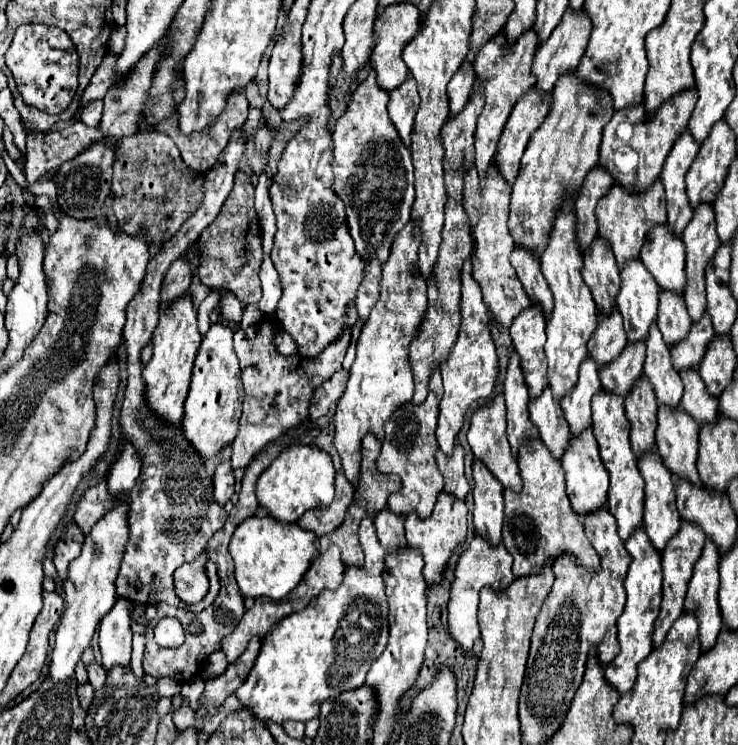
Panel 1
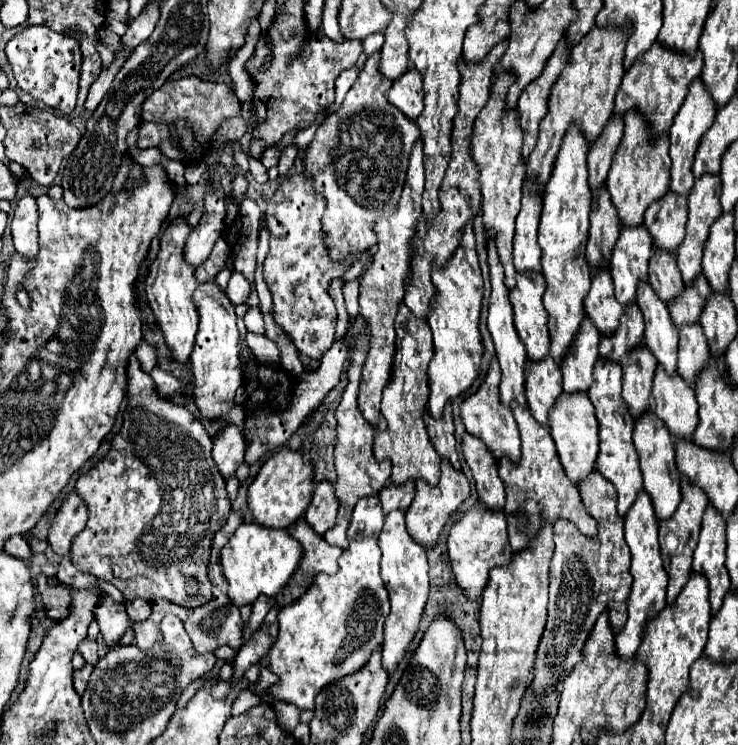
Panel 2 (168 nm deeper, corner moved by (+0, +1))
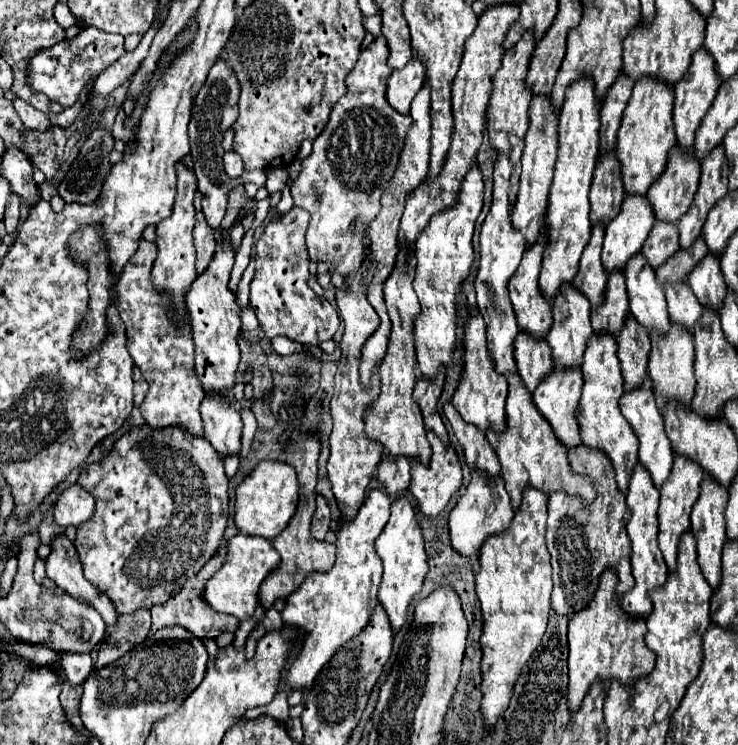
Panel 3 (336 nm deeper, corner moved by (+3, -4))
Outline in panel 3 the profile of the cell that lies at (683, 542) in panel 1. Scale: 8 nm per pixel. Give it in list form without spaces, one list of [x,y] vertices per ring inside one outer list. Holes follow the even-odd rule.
[[[675,457],[671,475],[661,491],[661,505],[659,505],[659,547],[663,551],[665,563],[669,567],[669,573],[675,571],[677,567],[677,551],[679,551],[679,539],[683,533],[687,533],[691,529],[689,523],[689,515],[693,505],[699,499],[699,491],[701,491],[701,479],[703,479],[703,471],[699,471],[699,467],[695,467],[695,463],[691,463],[689,459],[679,459]]]

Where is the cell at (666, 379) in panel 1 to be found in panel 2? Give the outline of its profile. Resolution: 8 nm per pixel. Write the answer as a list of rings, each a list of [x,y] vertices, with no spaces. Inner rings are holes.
[[[642,282],[642,286],[638,286],[638,294],[636,294],[636,304],[640,306],[642,314],[644,314],[644,344],[652,350],[652,354],[656,356],[658,364],[662,364],[666,368],[666,372],[676,372],[676,354],[678,354],[678,328],[674,326],[672,318],[670,318],[670,310],[668,306],[654,294],[654,290],[650,290],[648,282]]]

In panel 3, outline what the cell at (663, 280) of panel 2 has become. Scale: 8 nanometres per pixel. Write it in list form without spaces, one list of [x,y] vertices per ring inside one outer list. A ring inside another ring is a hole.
[[[655,223],[647,243],[643,243],[643,257],[653,267],[659,269],[667,259],[671,259],[679,251],[679,231],[675,227],[667,227],[667,223]]]

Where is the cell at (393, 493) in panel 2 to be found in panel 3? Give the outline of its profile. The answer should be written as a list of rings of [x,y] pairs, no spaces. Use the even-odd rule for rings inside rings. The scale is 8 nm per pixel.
[[[383,455],[383,463],[377,467],[377,481],[391,497],[399,497],[409,489],[409,459],[391,459]]]

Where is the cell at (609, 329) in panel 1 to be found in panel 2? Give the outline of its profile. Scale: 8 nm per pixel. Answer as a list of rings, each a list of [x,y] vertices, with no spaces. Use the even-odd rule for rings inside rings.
[[[606,268],[592,270],[592,286],[590,294],[586,294],[584,306],[600,334],[612,334],[618,328],[624,306],[614,298],[614,284]]]

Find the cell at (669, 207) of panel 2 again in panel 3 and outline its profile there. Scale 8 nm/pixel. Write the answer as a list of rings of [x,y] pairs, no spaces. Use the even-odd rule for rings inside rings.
[[[673,147],[667,171],[651,185],[647,199],[653,207],[655,219],[663,223],[679,221],[693,203],[701,165],[691,155],[679,155],[679,147]]]

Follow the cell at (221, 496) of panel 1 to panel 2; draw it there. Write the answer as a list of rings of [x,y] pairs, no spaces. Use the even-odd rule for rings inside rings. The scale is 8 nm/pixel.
[[[228,424],[216,434],[212,458],[224,478],[236,474],[236,468],[244,462],[244,452],[246,452],[246,440],[240,426]]]

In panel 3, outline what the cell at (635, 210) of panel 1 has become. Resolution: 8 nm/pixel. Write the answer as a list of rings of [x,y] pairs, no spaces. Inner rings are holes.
[[[643,79],[643,83],[635,83],[633,95],[621,119],[615,147],[615,155],[621,163],[621,181],[625,187],[625,195],[645,195],[649,187],[663,175],[669,153],[675,147],[671,107],[673,91],[667,91],[667,87],[655,83],[653,79]]]

